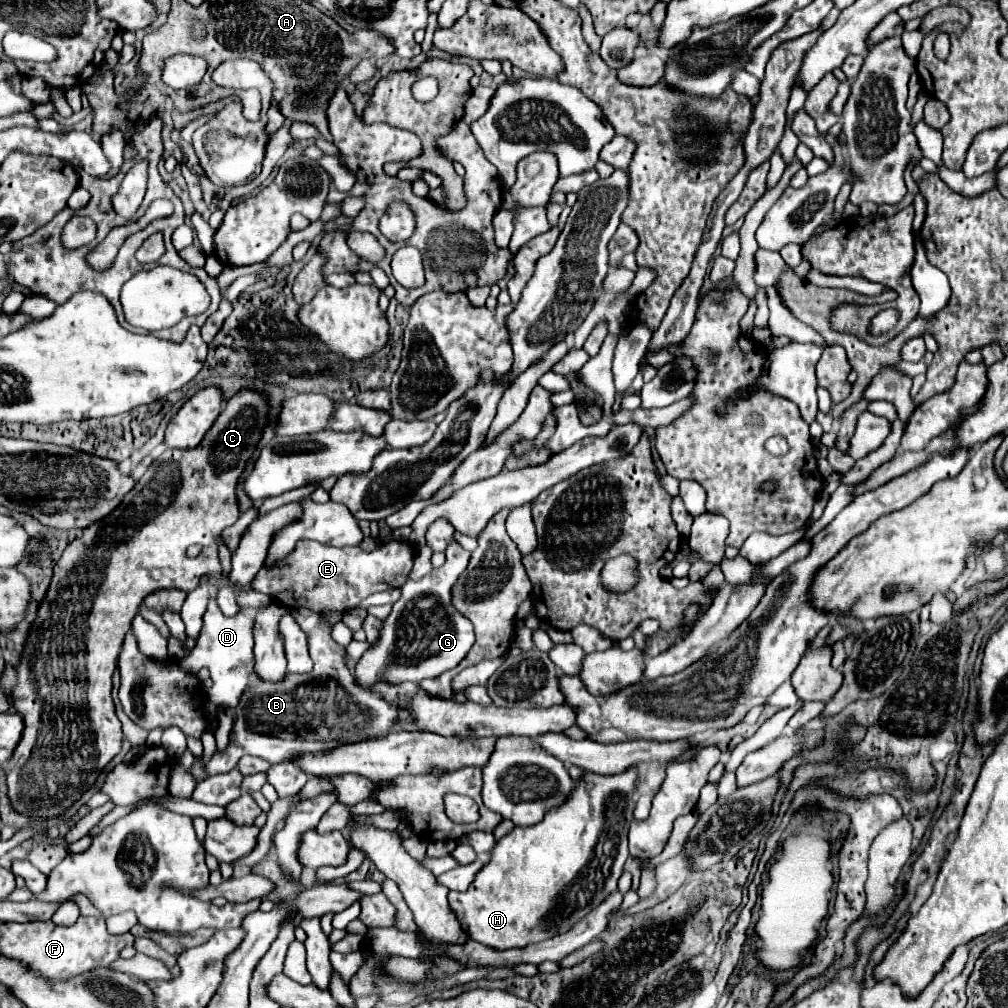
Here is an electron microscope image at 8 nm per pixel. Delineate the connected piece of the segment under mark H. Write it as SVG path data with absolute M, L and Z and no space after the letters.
M634 769L608 777L586 773L562 807L548 811L534 827L516 827L512 833L502 837L492 849L492 859L482 867L482 871L478 871L470 889L464 893L448 893L450 911L456 915L468 937L498 949L528 947L530 943L568 931L580 917L598 907L606 895L616 891L618 877L624 869L624 861L628 859L628 827L634 819L634 783Z

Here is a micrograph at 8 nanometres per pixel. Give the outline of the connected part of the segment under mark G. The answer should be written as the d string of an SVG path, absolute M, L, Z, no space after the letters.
M456 541L446 549L446 563L438 569L432 569L422 579L406 579L400 587L400 599L394 603L392 613L384 621L380 641L364 655L356 665L358 681L368 687L376 679L390 683L414 681L438 677L444 671L454 669L474 645L474 627L472 623L452 607L452 587L462 571L468 567L470 553L462 549Z

